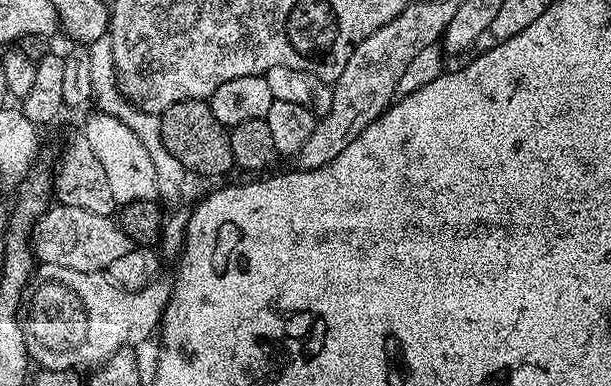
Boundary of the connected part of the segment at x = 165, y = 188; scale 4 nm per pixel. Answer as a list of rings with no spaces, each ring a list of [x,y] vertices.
[[[110,34],[101,36],[95,40],[94,43],[89,45],[89,52],[91,54],[90,62],[90,78],[91,78],[91,90],[92,100],[97,105],[95,107],[110,116],[114,116],[126,124],[138,138],[140,142],[144,144],[150,158],[152,158],[152,164],[154,164],[154,170],[157,174],[157,190],[158,196],[163,200],[170,200],[169,202],[177,201],[181,197],[181,190],[184,186],[186,178],[188,178],[187,168],[182,166],[181,162],[170,155],[165,148],[165,144],[161,138],[161,122],[157,113],[142,111],[140,108],[133,108],[132,104],[125,98],[120,92],[120,86],[116,78],[116,67],[114,66],[114,54],[113,54],[113,38]]]

